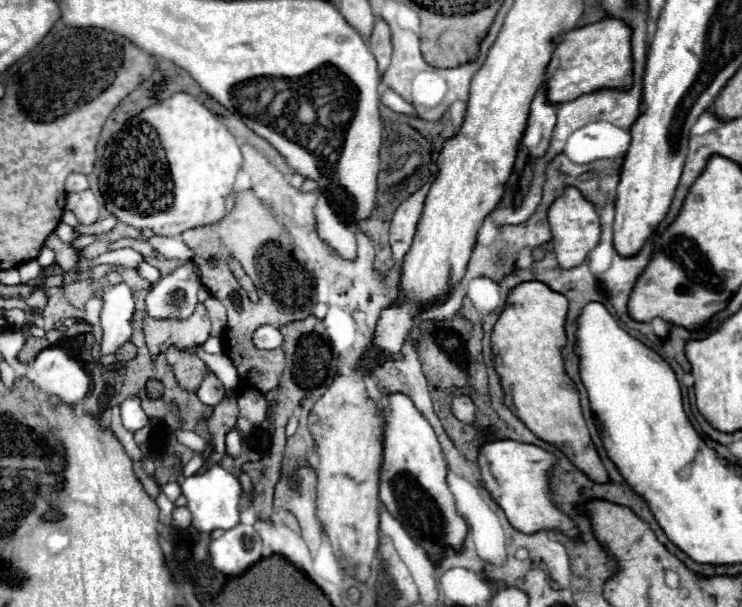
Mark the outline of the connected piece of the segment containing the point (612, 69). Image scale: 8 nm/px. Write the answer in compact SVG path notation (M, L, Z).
M604 18L600 22L574 28L558 38L558 46L546 70L548 100L562 104L576 96L598 92L600 88L632 88L632 28L620 18Z

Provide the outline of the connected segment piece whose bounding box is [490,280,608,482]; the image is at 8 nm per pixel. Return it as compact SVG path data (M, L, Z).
M530 280L530 282L520 282L508 292L506 308L502 310L500 318L496 320L490 336L490 346L492 346L492 362L494 370L500 376L500 384L504 390L504 404L520 416L520 420L544 442L554 444L560 448L560 452L566 454L566 458L580 468L590 480L594 482L608 482L608 474L598 458L596 450L588 450L592 446L582 410L580 410L580 396L574 386L574 382L566 376L564 372L564 362L560 350L566 344L566 334L564 334L564 320L566 320L566 310L568 310L568 300L560 292L552 292L544 282Z

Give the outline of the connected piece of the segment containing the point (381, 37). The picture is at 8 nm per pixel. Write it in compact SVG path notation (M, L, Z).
M382 18L376 20L376 30L374 30L370 44L372 44L372 52L374 52L376 62L378 62L378 70L380 70L380 74L384 74L384 70L390 64L392 44L390 44L390 26Z

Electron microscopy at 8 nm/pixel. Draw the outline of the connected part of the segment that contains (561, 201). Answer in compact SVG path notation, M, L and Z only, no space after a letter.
M566 186L564 192L552 202L552 206L548 208L548 222L550 222L552 244L560 268L580 266L586 260L588 252L600 240L600 218L596 214L596 208L574 186Z

